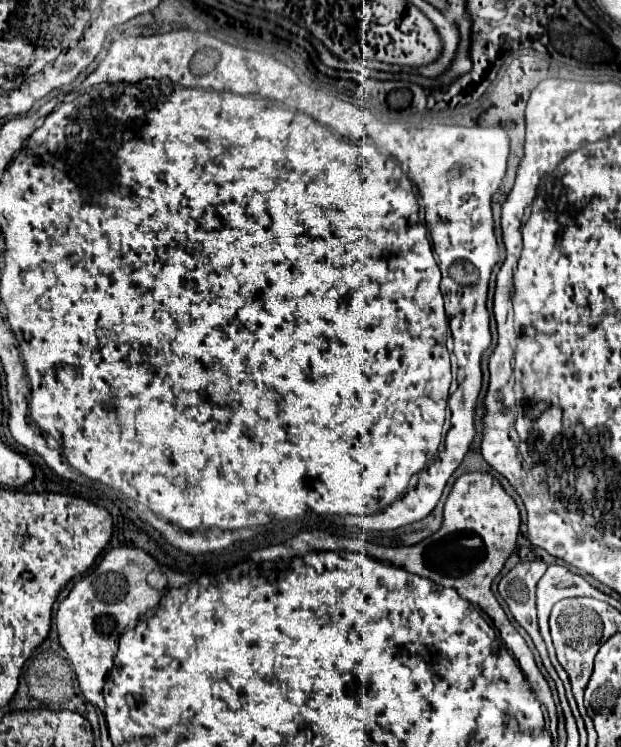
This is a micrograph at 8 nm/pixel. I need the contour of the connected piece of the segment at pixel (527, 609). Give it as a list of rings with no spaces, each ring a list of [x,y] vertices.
[[[521,562],[521,564],[517,564],[513,570],[509,570],[507,576],[501,578],[501,582],[499,582],[499,594],[507,602],[511,614],[515,616],[515,620],[533,638],[533,644],[535,644],[535,648],[541,654],[541,662],[543,662],[545,670],[557,682],[559,694],[563,694],[565,692],[563,684],[561,684],[559,676],[557,676],[555,668],[549,662],[547,648],[545,648],[545,642],[543,642],[543,638],[539,634],[539,626],[537,626],[535,592],[537,592],[537,582],[545,574],[545,570],[547,570],[545,562]]]

